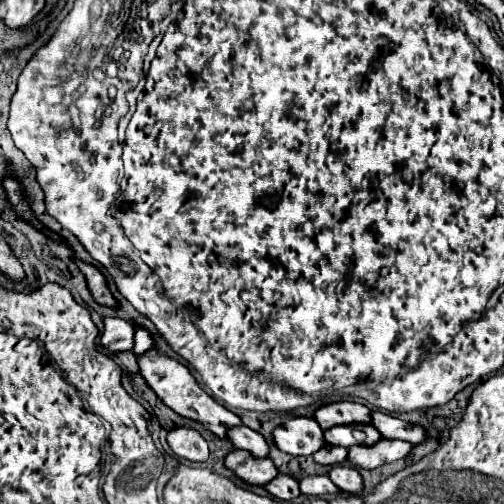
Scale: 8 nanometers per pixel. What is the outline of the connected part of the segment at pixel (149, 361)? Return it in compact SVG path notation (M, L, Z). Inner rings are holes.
M146 350L142 356L138 356L138 366L140 366L140 376L144 378L144 382L156 392L156 396L176 414L180 414L182 418L188 420L196 420L200 422L206 430L210 430L212 434L216 434L218 438L226 438L228 428L232 426L240 426L242 420L228 410L226 406L222 406L220 402L216 402L210 394L206 394L198 382L194 380L194 376L188 372L188 368L184 364L180 364L174 358L168 358L156 350Z

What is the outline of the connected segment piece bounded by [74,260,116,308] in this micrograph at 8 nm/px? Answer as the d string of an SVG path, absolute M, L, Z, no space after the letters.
M74 260L74 262L76 262L76 264L80 266L80 270L84 272L86 280L88 280L88 288L90 288L94 300L100 302L100 304L106 304L106 306L112 306L112 308L114 308L114 306L116 306L116 300L114 300L114 296L110 294L108 286L106 286L106 280L104 280L104 276L100 274L100 270L94 268L92 264L86 264L86 262L80 262L80 260Z

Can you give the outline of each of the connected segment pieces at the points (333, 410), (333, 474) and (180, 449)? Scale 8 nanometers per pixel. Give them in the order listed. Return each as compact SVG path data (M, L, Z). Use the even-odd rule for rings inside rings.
M332 402L314 412L316 422L322 430L328 430L338 424L368 424L370 422L370 410L364 404L356 402Z
M334 466L330 472L328 472L328 478L344 492L350 492L350 494L356 494L362 490L362 476L356 468L352 466Z
M176 426L168 432L166 440L172 452L180 458L186 458L192 462L204 462L208 458L208 442L194 428Z

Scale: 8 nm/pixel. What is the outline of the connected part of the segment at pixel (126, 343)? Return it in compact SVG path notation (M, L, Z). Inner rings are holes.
M114 316L114 318L104 318L104 332L98 338L98 344L110 352L128 352L134 348L134 328Z

